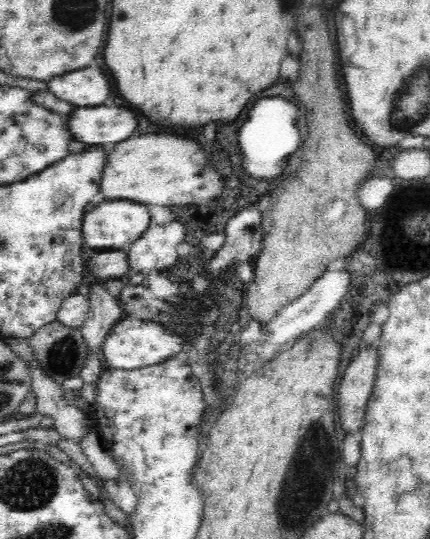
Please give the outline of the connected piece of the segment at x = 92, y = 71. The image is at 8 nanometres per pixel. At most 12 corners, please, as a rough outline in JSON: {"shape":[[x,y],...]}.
{"shape":[[100,69],[53,76],[48,91],[76,108],[98,107],[110,85]]}

